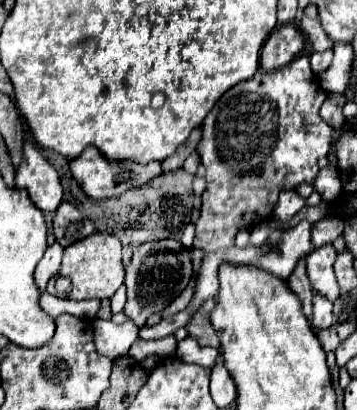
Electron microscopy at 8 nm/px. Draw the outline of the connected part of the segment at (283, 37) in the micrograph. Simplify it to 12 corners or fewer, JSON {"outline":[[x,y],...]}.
{"outline":[[293,23],[271,33],[261,67],[279,69],[305,51]]}

